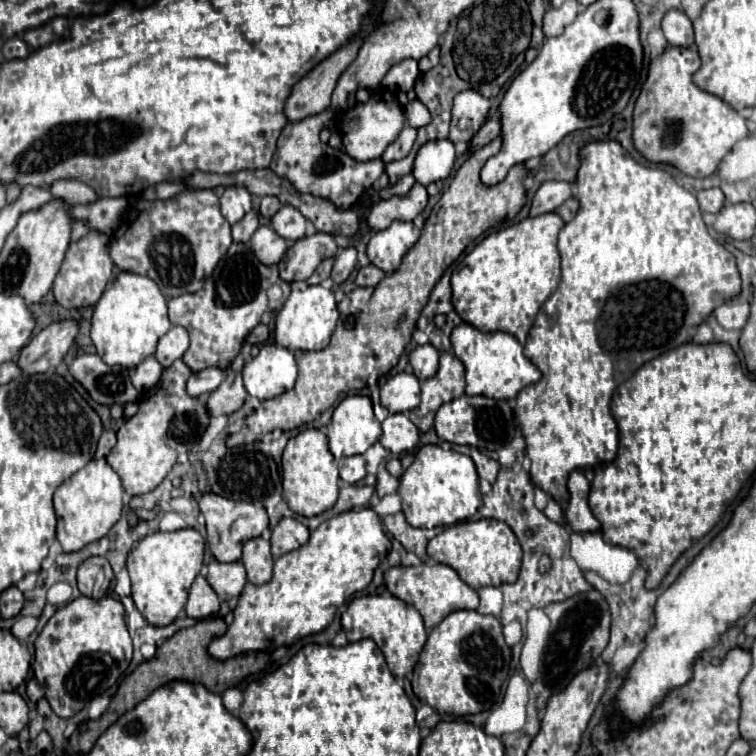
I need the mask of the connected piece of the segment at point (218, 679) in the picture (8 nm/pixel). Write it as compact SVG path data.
M210 617L210 619L202 619L196 625L188 627L188 629L180 629L176 631L170 639L166 639L162 643L162 647L158 647L156 655L150 661L140 663L120 685L118 693L114 695L114 701L110 703L110 709L94 719L94 721L84 721L80 723L80 727L74 731L74 735L68 739L68 755L84 755L92 749L92 745L96 743L96 739L116 721L118 715L124 715L126 711L130 711L132 707L136 707L140 701L144 701L154 689L158 689L160 685L174 681L174 679L184 679L184 681L192 681L192 683L202 683L206 689L210 689L212 693L224 693L228 687L238 685L246 675L254 673L256 669L262 669L262 665L254 665L256 659L252 659L250 655L240 655L240 657L232 657L226 661L216 661L214 657L208 655L208 645L214 637L224 635L228 629L228 625L224 623L222 617Z

